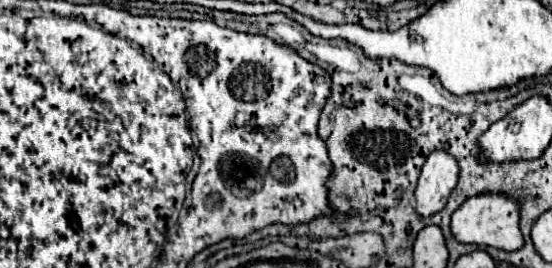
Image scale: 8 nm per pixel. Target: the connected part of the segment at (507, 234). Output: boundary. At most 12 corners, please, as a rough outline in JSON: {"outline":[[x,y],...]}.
{"outline":[[480,193],[452,213],[460,243],[516,251],[520,203]]}

